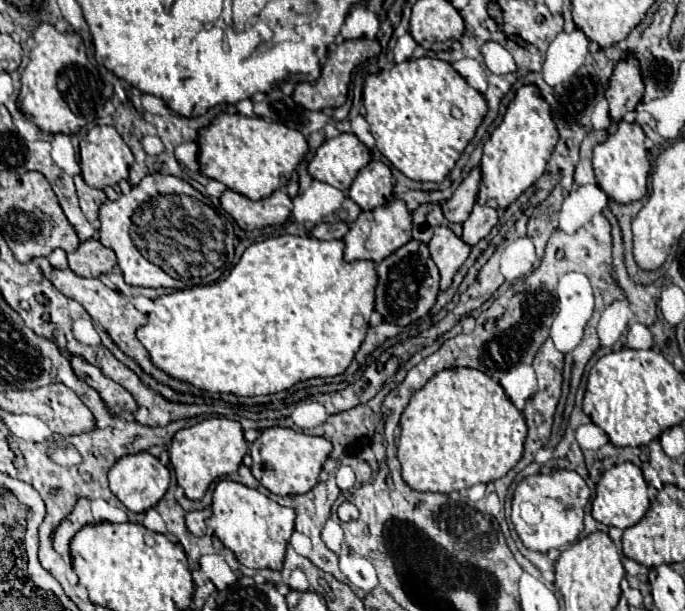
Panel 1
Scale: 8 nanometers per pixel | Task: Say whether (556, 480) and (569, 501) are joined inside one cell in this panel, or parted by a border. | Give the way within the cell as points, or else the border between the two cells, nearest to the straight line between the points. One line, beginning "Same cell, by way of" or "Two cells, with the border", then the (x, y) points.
Same cell, by way of (562, 491)

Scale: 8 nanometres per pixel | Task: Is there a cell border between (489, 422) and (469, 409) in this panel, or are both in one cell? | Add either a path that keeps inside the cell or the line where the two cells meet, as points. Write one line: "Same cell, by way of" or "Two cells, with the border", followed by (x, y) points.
Same cell, by way of (477, 421)

